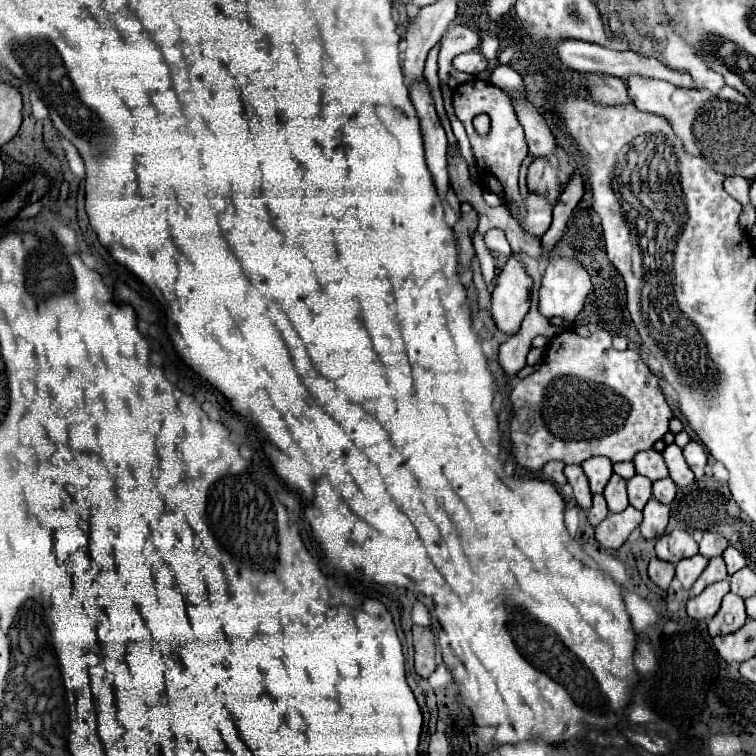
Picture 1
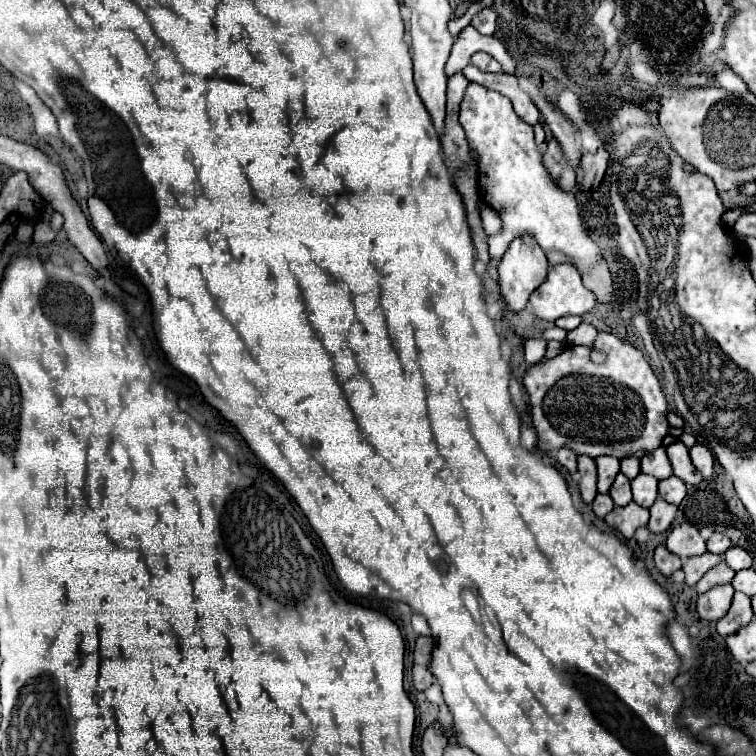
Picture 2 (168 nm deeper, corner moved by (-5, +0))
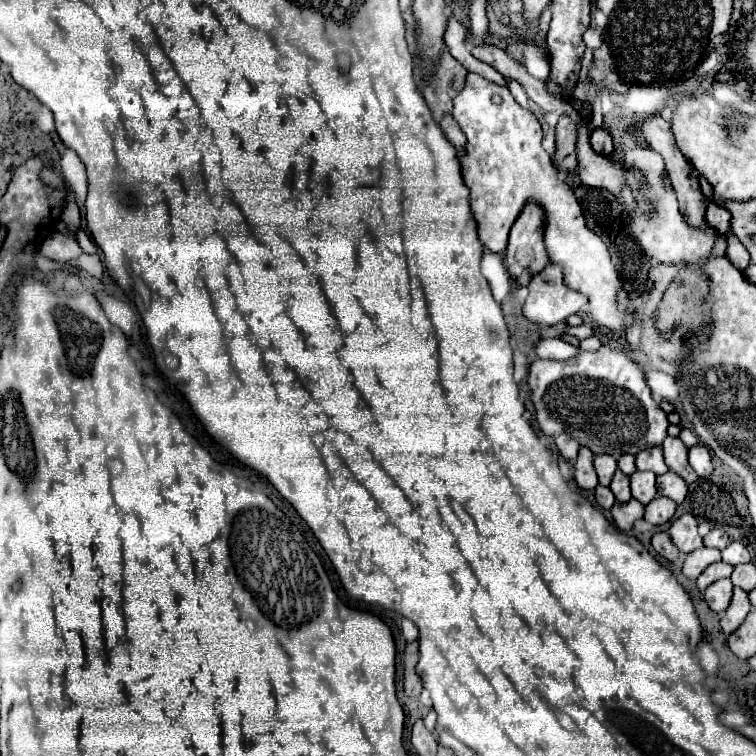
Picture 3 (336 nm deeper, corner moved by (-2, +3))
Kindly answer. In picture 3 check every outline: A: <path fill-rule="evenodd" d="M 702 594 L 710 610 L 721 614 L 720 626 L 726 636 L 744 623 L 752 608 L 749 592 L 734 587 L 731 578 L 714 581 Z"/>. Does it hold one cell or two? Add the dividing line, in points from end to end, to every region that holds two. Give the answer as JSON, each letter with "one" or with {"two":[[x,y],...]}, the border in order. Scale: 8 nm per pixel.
{"A":{"two":[[733,586],[729,605],[722,614]]}}

